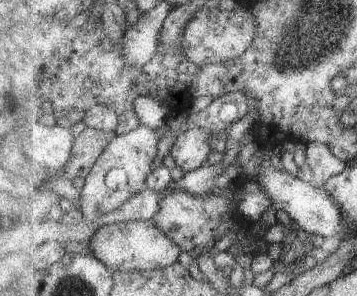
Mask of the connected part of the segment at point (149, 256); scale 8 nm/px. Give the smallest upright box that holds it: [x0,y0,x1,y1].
[90,220,183,272]

